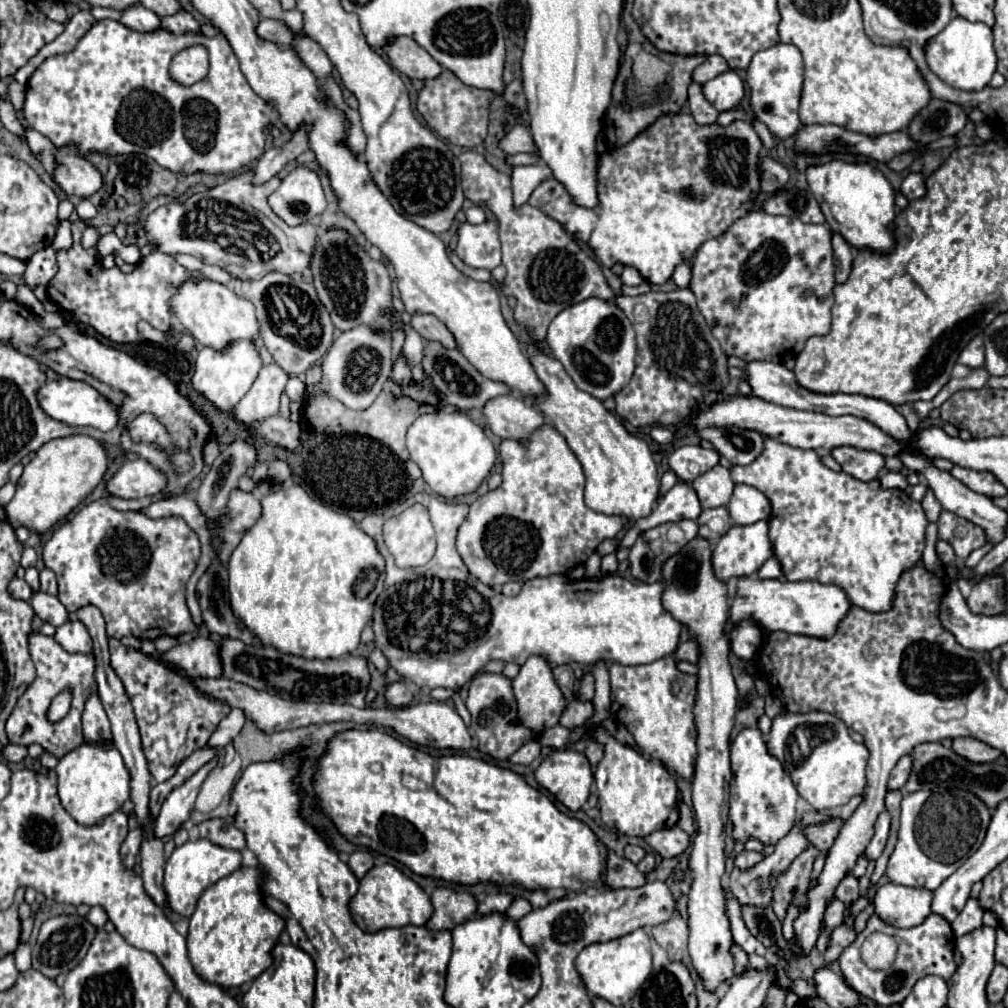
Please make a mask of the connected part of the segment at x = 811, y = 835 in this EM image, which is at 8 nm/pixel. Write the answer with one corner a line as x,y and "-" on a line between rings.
833,816
831,822
821,824
821,826
811,826
811,828
805,830
805,834
807,834
809,842
811,842
817,850
829,850
829,848
833,846
835,838
837,838
841,826
843,826
841,818
839,818
839,816

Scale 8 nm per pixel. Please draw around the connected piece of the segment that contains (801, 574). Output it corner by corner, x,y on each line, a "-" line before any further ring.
765,438
765,450
761,454
761,458
757,458
753,464
749,466
735,466
731,470
733,474
733,480
737,484
749,484
753,488
757,488
759,492
765,494
765,498
771,502
771,516
769,516
769,540
773,544
773,552
775,552
775,558
779,560
781,564
781,570
785,574
787,580
819,580
819,582
833,582
837,586
841,586
851,602
867,612
875,612
875,614
881,614
881,612
889,612
893,608
893,600
897,596
895,588
897,588
897,582
901,578
903,572
911,570
919,560
921,560
921,550
925,548
925,528
927,528
927,518
923,514
923,508
919,502
911,500
907,492
903,490
881,490
879,488
879,480
873,480
873,482
861,482
861,480
855,480
853,476
845,474
845,472
833,472
829,470
821,460
819,460
819,454
815,450
801,450
801,448
793,448
793,446
787,446
787,444
781,444
777,440
771,440
771,438

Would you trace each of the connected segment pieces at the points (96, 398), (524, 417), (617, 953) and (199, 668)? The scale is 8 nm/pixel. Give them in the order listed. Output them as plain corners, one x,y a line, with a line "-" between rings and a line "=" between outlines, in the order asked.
59,378
53,382
45,382
37,390
37,400
39,406
47,416
53,420
59,420
69,426
79,426
79,428
95,428
99,432
109,432
117,426
117,410
109,404
107,398
103,398
95,388
91,388
85,382
75,382
69,378
=
501,396
485,404
483,416
491,432
503,440
529,442
533,432
545,424
545,418
521,396
=
637,928
621,938
609,940
609,942
597,942
585,946
575,962
587,990
593,996
605,998
607,1002
615,1006
625,1006
631,1002
635,992
641,988
641,984
647,980
647,976
653,970
651,962
651,938
643,928
=
201,634
187,644
177,644
167,652
161,652
159,658
177,670
183,670
193,680
207,680
223,676
223,660
219,650
219,642
209,638
209,634

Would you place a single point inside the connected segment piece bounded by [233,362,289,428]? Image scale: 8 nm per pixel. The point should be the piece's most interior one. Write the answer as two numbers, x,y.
262,400

